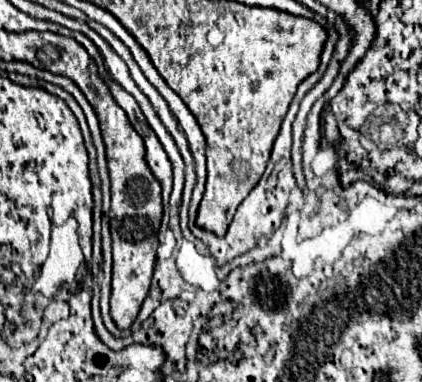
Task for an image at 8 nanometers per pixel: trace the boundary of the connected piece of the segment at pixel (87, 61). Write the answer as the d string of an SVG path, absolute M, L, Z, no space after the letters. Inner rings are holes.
M36 32L36 68L50 70L54 74L68 76L84 92L88 102L98 114L102 138L106 144L106 160L112 184L112 206L110 206L110 234L112 234L112 296L110 296L110 316L118 328L130 328L136 320L142 300L148 294L156 248L158 230L162 222L162 188L156 176L146 164L146 146L138 132L126 118L126 112L114 102L108 86L98 76L96 62L90 58L86 48L74 38L60 36L54 32Z

